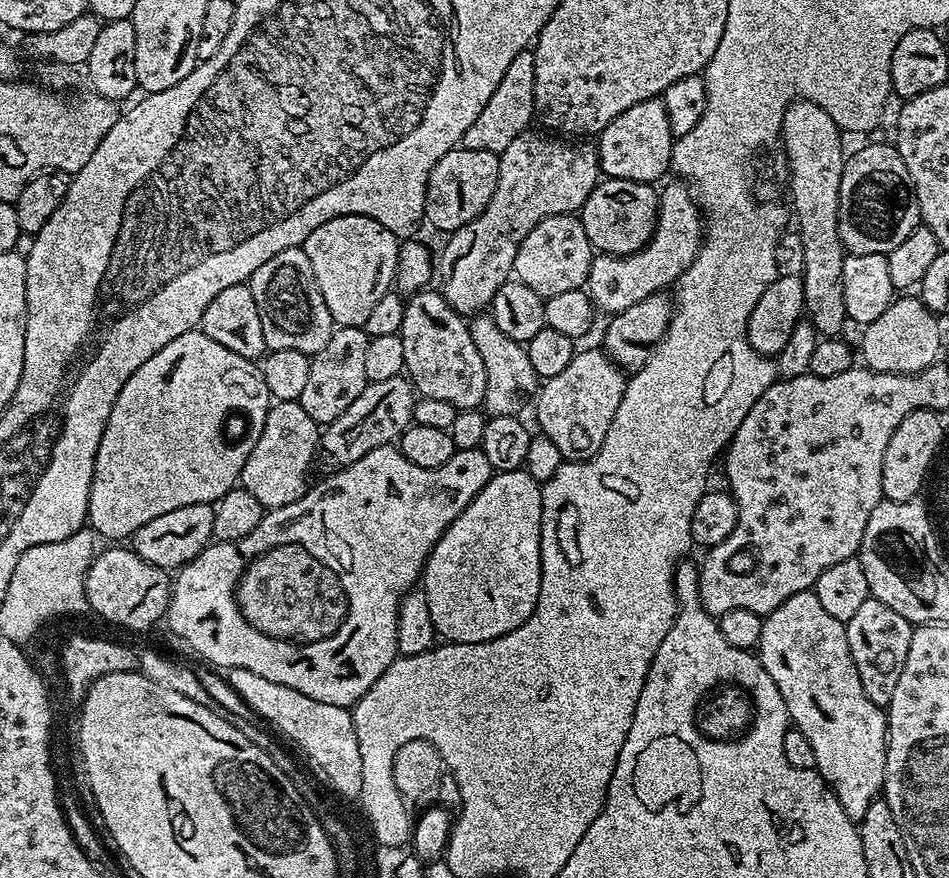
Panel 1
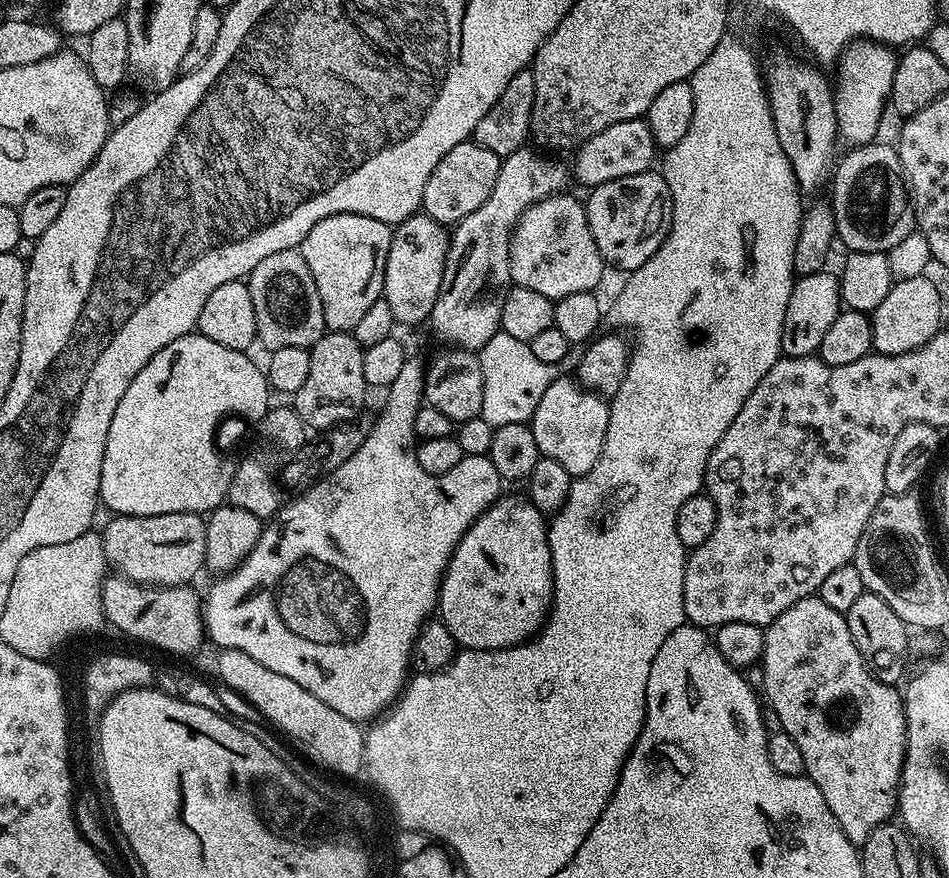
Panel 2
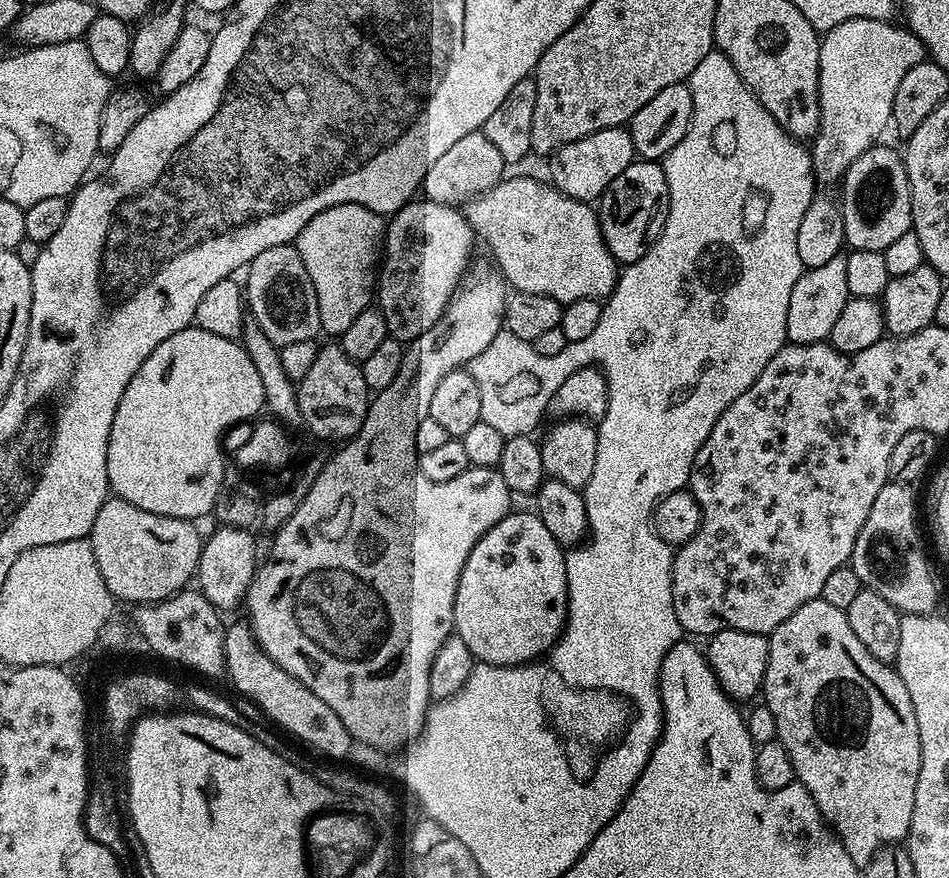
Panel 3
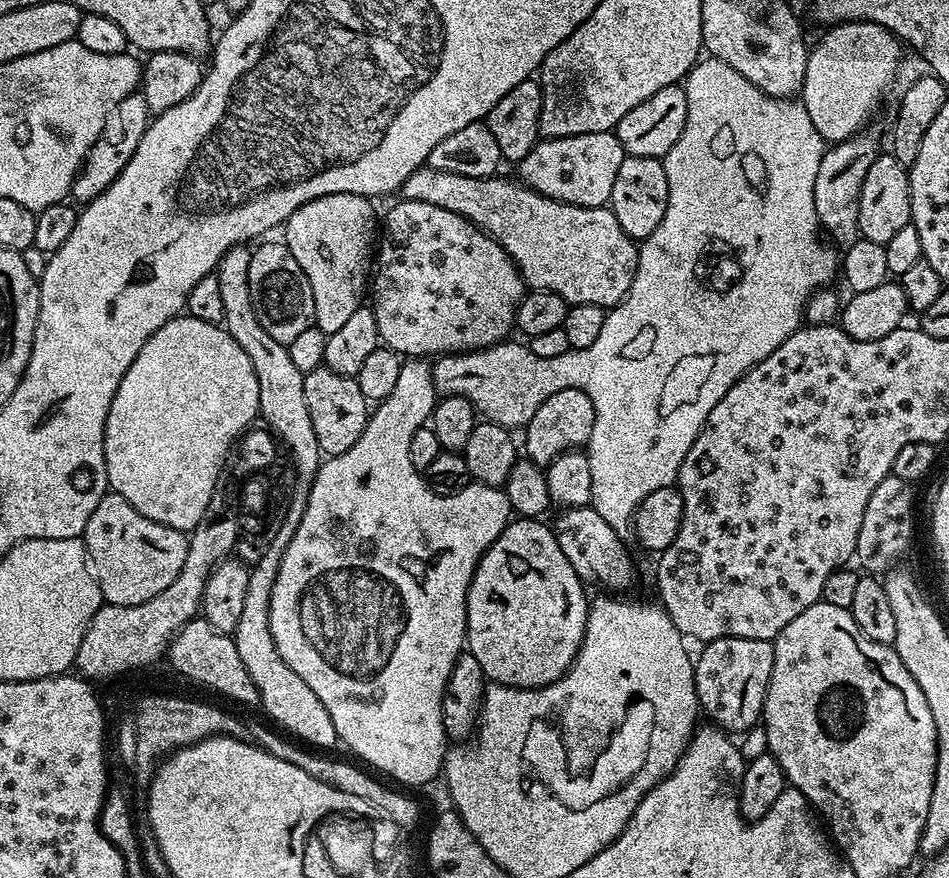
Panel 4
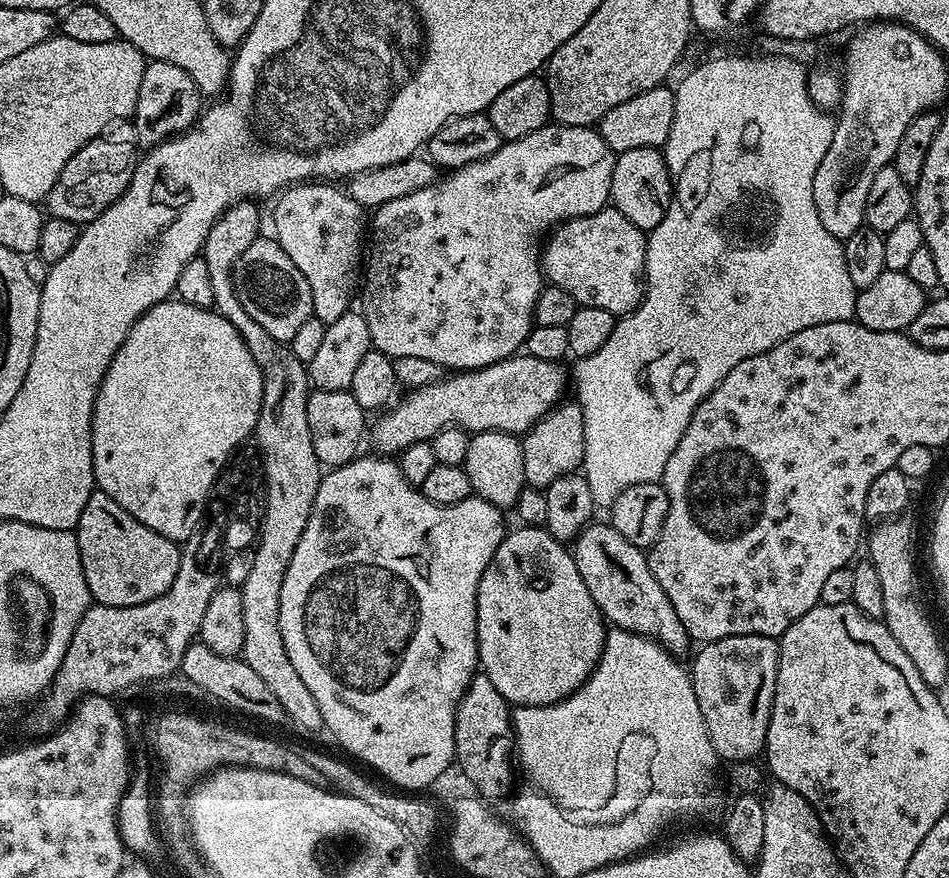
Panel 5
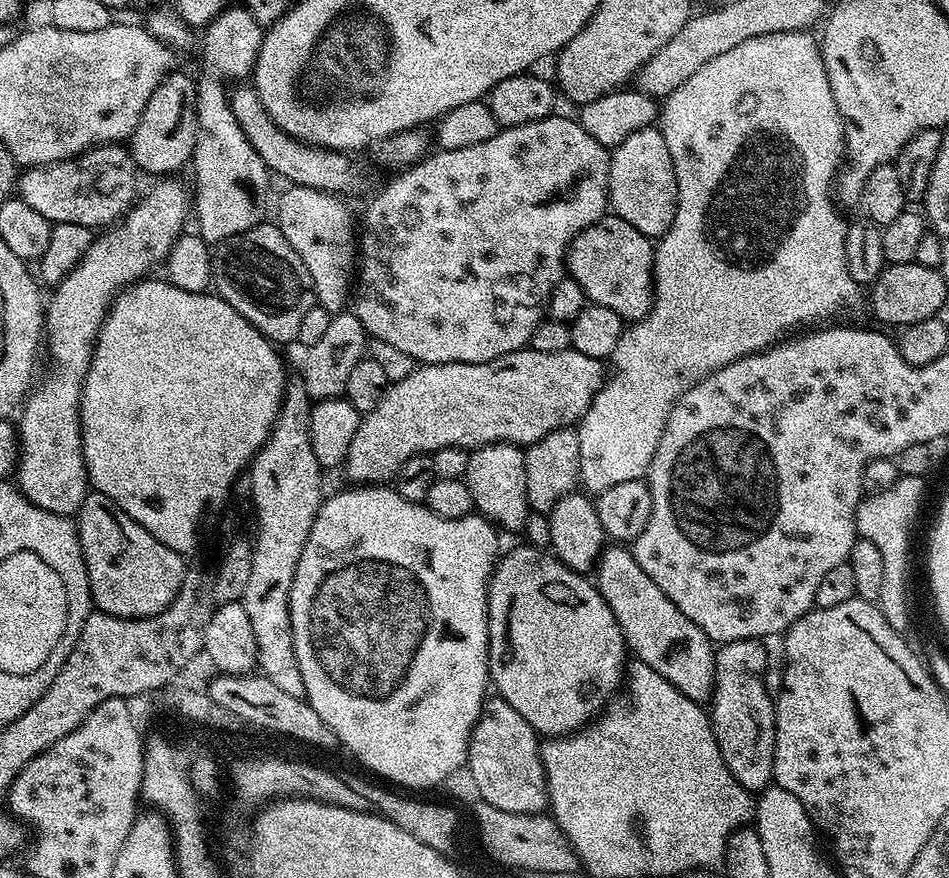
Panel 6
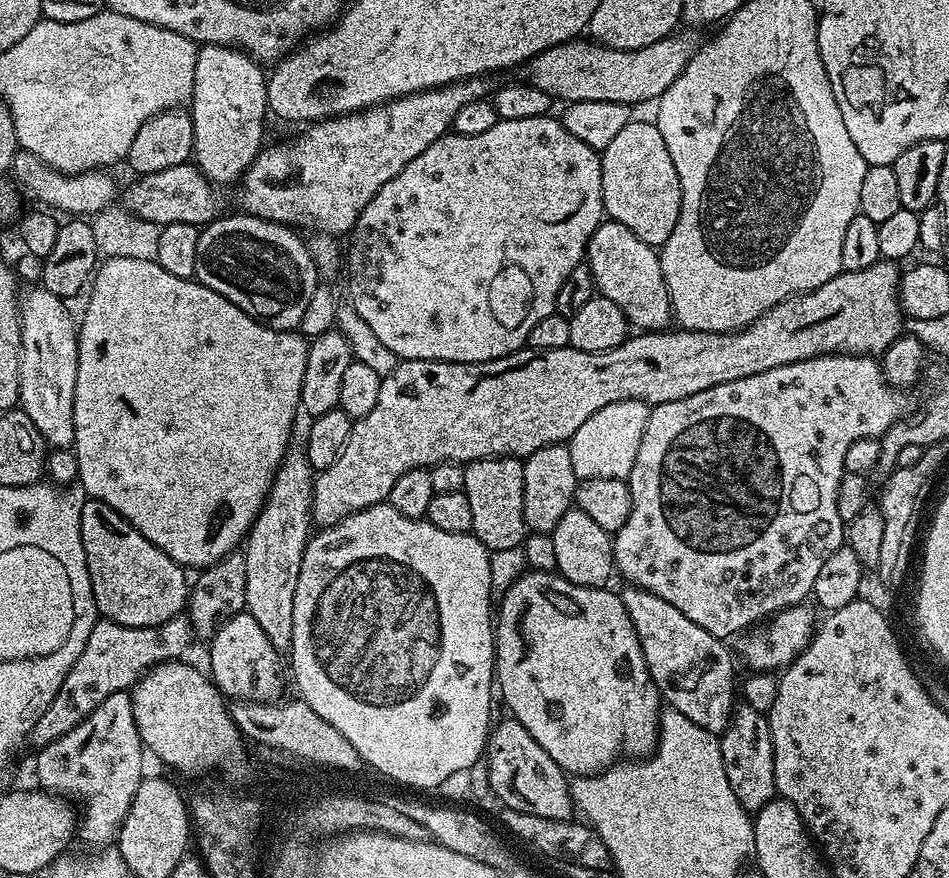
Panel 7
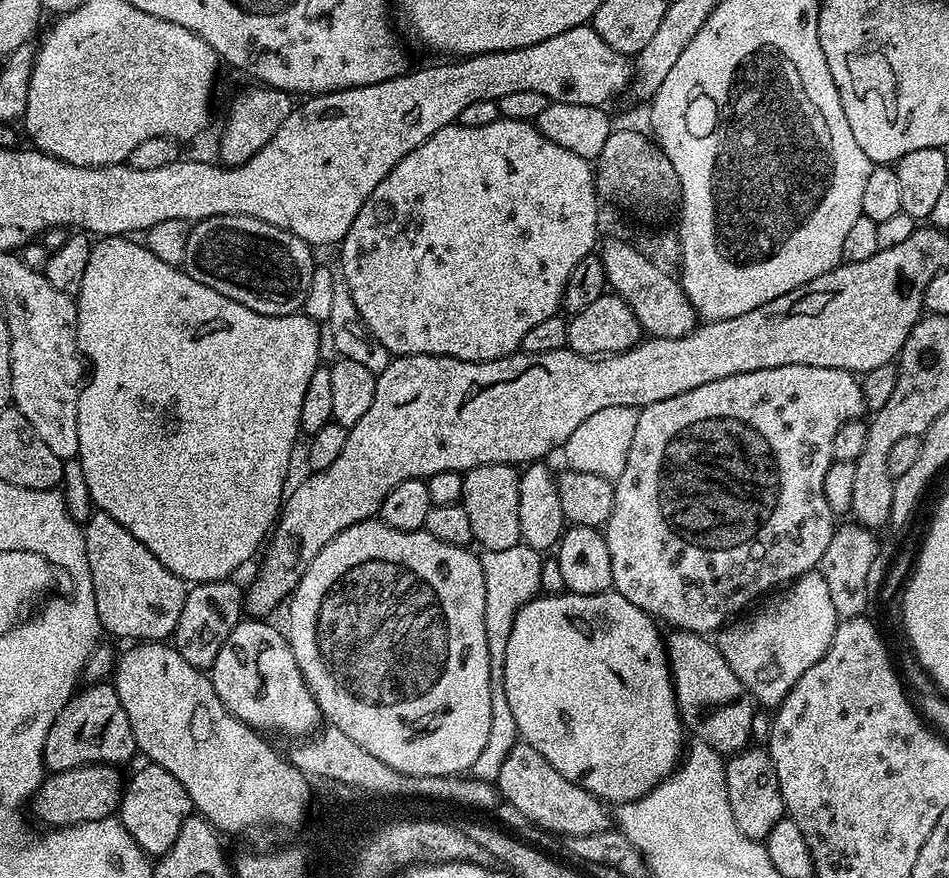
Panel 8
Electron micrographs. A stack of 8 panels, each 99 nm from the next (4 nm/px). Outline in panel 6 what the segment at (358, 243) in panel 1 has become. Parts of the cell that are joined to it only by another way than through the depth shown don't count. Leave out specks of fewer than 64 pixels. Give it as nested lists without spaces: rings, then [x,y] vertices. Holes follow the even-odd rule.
[[[299,186],[285,187],[280,196],[280,209],[274,217],[275,223],[282,230],[286,242],[294,246],[294,254],[302,258],[302,266],[310,270],[310,282],[314,286],[316,304],[330,313],[345,311],[347,302],[354,292],[354,273],[358,268],[358,228],[352,225],[352,212],[347,208],[345,201],[339,195],[313,188]]]

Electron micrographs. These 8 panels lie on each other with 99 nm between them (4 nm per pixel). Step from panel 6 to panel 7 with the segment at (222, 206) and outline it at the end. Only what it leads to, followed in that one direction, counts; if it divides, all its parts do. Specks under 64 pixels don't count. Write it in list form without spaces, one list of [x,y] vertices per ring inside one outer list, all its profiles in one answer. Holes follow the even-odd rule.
[[[205,44],[196,53],[194,64],[194,90],[190,101],[190,115],[194,130],[194,163],[202,175],[213,185],[235,185],[262,151],[264,140],[264,112],[268,107],[268,80],[265,69],[247,52],[230,48],[226,44]]]

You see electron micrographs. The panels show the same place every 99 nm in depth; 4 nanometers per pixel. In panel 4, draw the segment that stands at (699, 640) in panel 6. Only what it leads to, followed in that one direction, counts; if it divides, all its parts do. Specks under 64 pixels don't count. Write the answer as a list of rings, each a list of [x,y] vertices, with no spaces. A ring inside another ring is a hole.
[[[591,506],[583,508],[566,508],[559,513],[561,516],[554,523],[554,531],[558,538],[558,546],[562,546],[562,554],[574,566],[576,573],[585,585],[597,584],[597,589],[607,590],[612,594],[620,594],[636,580],[636,564],[623,544],[621,533],[616,532]]]

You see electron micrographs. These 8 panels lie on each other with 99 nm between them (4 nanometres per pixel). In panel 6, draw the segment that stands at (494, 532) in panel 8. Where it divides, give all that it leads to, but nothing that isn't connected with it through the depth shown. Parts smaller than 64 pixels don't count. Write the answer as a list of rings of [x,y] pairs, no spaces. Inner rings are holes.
[[[487,444],[468,452],[463,480],[474,498],[474,509],[497,529],[519,533],[530,511],[526,498],[525,449],[515,444]]]

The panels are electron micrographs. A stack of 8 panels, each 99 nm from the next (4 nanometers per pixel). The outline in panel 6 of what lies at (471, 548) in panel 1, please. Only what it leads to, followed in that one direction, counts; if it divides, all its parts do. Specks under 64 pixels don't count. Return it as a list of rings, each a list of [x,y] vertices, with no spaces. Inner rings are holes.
[[[531,546],[523,547],[512,548],[505,556],[503,553],[495,561],[492,579],[488,581],[488,674],[495,691],[496,688],[500,691],[497,692],[499,699],[510,702],[510,706],[514,706],[514,710],[518,710],[518,714],[522,714],[522,718],[526,718],[526,722],[530,722],[530,726],[541,737],[567,736],[584,728],[617,695],[615,692],[619,688],[621,691],[622,685],[626,680],[624,635],[610,610],[610,606],[606,606],[602,594],[596,589],[595,583],[587,575],[571,572],[551,551]]]

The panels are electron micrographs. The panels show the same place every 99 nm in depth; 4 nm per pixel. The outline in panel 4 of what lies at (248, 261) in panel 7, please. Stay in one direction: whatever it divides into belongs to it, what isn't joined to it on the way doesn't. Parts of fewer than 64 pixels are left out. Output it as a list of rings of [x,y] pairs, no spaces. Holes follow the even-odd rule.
[[[282,242],[264,244],[253,251],[250,258],[250,302],[254,306],[254,314],[258,314],[258,322],[266,329],[270,338],[278,338],[278,342],[289,344],[302,334],[302,330],[314,324],[314,294],[310,290],[310,282],[306,282],[306,274],[302,274],[302,266],[294,262],[294,254]]]

